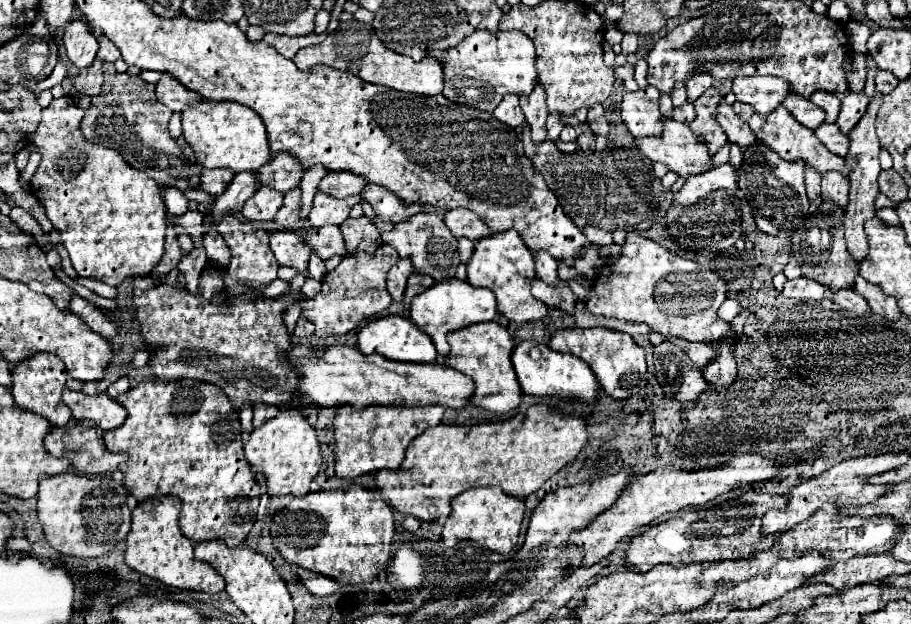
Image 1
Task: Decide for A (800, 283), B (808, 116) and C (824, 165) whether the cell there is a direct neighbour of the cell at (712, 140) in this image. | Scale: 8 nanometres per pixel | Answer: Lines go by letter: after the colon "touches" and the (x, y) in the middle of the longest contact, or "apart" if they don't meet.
A: apart
B: apart
C: apart

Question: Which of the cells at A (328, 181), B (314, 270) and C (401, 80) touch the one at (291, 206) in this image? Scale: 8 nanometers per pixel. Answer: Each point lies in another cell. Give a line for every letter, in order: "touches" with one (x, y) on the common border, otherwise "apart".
A: apart
B: apart
C: apart

